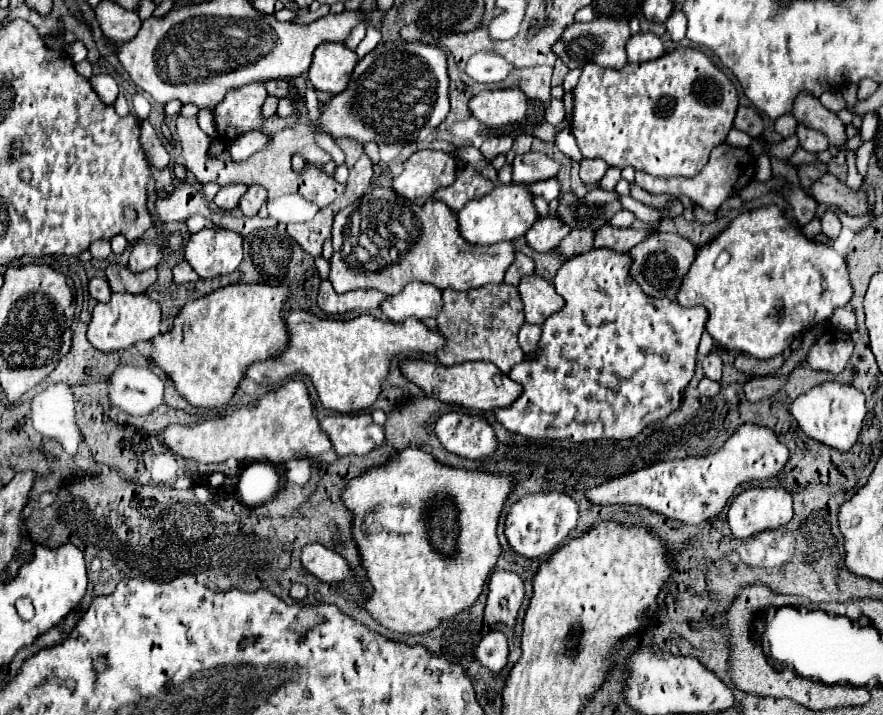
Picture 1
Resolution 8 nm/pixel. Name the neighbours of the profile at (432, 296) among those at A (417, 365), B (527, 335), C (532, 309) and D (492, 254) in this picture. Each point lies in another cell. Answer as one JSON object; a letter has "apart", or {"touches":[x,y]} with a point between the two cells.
{"A":"apart","B":"apart","C":"apart","D":{"touches":[413,282]}}

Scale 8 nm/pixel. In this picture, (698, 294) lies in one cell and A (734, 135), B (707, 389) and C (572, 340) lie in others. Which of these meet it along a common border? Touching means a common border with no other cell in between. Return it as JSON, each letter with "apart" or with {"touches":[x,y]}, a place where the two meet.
{"A":"apart","B":"apart","C":{"touches":[693,306]}}

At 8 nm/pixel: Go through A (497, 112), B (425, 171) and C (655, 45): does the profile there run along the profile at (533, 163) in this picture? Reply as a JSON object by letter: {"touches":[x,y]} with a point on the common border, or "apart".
{"A":"apart","B":"apart","C":"apart"}

